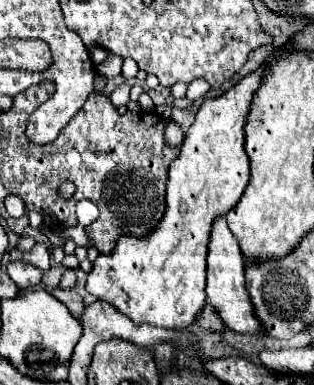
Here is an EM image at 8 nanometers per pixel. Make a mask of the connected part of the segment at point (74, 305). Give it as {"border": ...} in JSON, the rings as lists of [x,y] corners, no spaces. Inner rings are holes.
{"border":[[[55,285],[53,295],[55,295],[55,297],[73,313],[75,319],[81,321],[83,311],[85,311],[85,301],[83,301],[83,297],[81,297],[75,289],[61,289],[59,285]]]}

